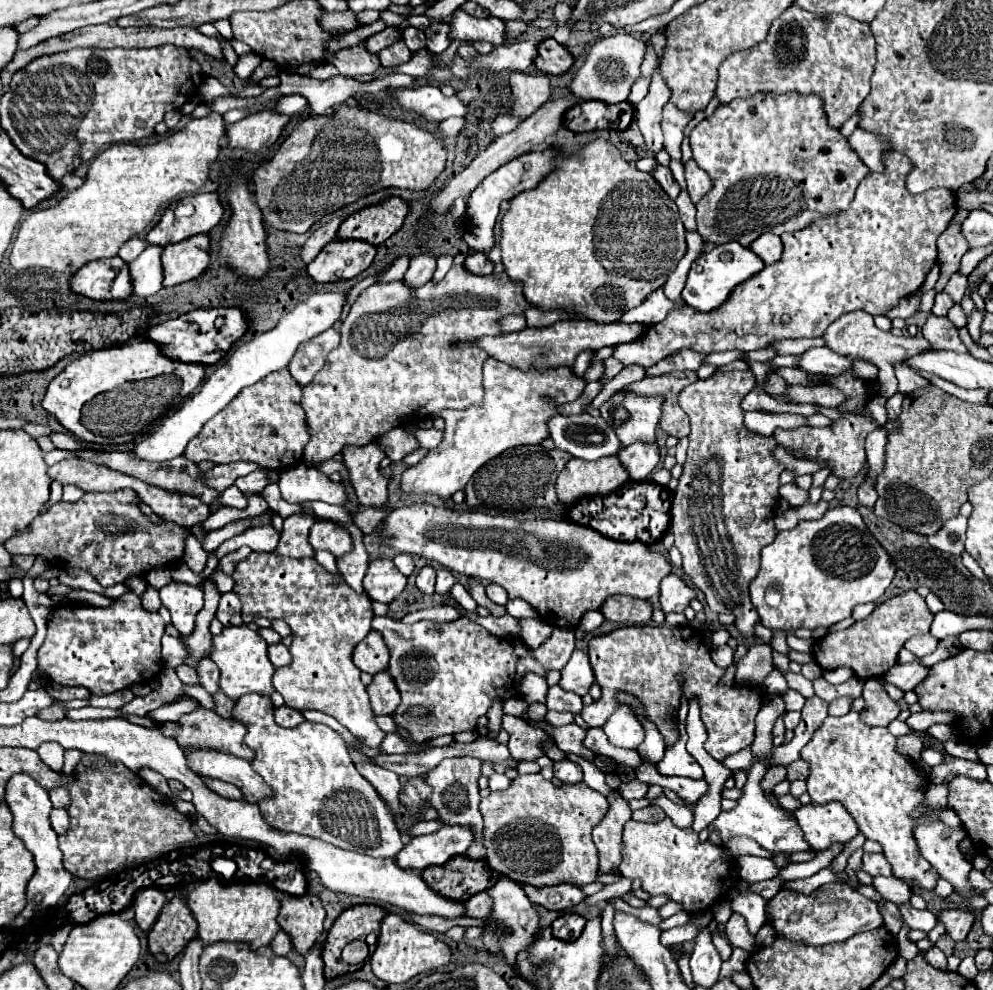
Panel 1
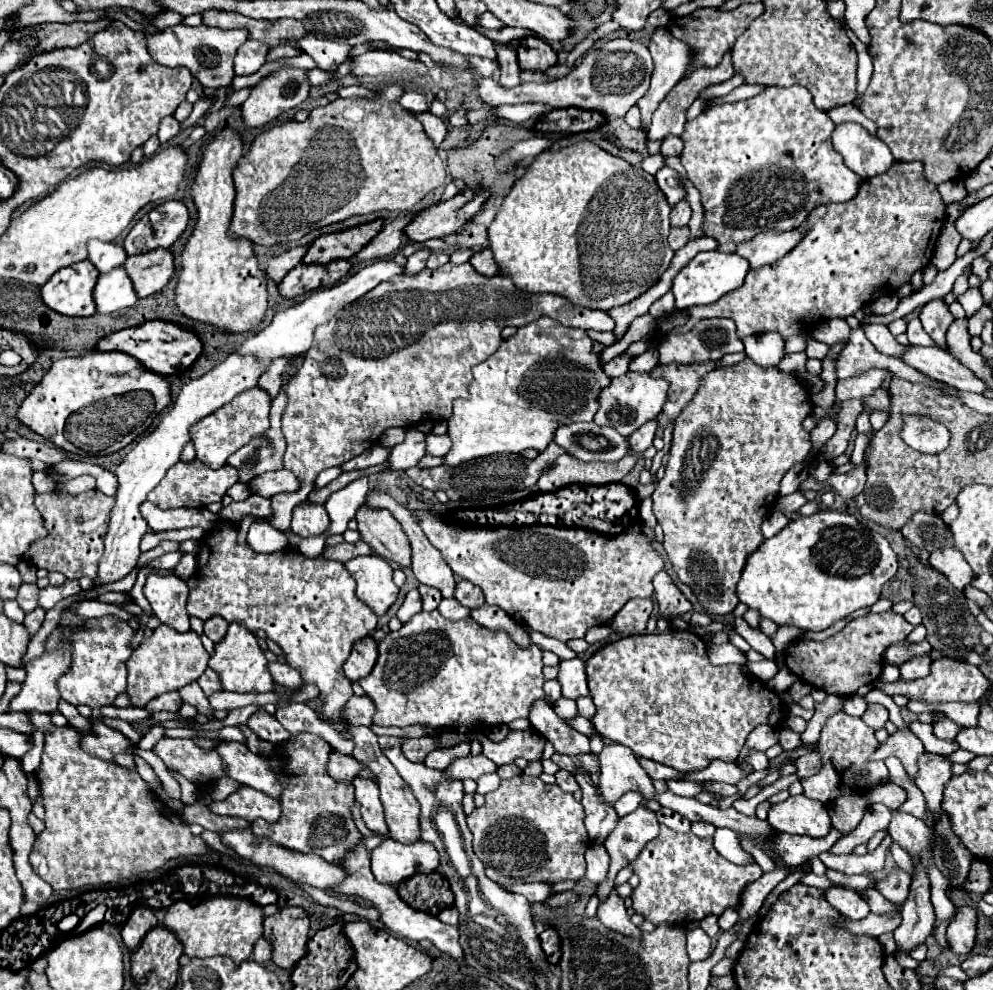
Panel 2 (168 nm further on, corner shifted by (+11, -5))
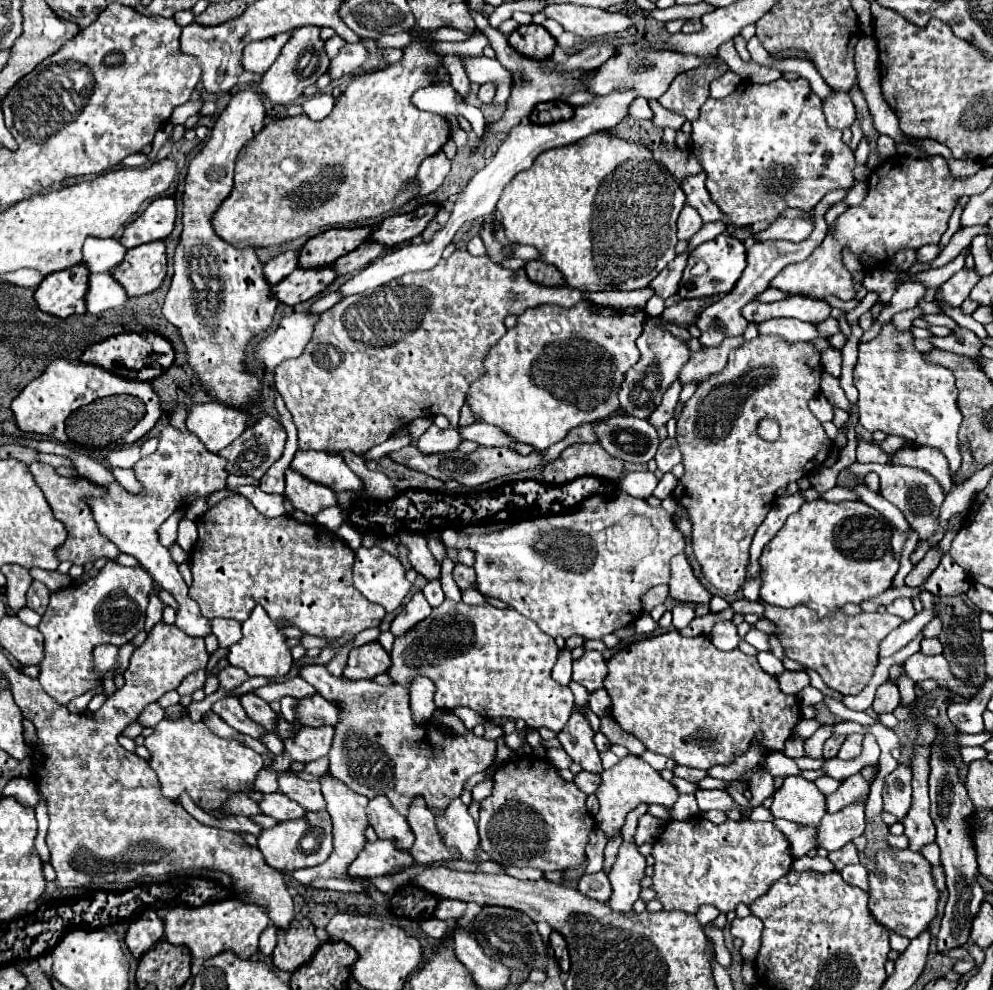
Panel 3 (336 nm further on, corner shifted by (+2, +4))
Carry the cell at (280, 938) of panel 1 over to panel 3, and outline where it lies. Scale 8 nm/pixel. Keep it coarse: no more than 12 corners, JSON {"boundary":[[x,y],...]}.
{"boundary":[[275,925],[261,933],[259,951],[271,955],[277,937]]}

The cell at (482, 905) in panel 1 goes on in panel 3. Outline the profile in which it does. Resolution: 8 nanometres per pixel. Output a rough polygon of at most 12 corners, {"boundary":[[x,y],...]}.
{"boundary":[[441,899],[437,919],[457,921],[467,903],[459,899]]}

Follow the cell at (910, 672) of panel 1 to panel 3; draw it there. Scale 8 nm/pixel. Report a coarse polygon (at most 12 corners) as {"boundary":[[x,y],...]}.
{"boundary":[[923,639],[923,655],[939,655],[941,643],[937,639]]}

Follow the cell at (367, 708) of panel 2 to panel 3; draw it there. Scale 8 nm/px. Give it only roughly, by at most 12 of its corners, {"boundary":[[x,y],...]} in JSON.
{"boundary":[[321,695],[301,699],[299,725],[339,723],[339,705]]}

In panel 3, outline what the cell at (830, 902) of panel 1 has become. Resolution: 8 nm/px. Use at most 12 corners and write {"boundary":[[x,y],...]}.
{"boundary":[[929,861],[871,877],[871,913],[911,939],[937,915]]}

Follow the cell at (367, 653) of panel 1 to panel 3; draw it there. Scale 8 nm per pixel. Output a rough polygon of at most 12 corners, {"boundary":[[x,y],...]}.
{"boundary":[[379,641],[351,649],[343,675],[371,679],[389,667]]}

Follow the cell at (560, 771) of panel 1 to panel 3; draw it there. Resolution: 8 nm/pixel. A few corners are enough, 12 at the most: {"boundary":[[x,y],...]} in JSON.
{"boundary":[[579,771],[573,783],[583,793],[595,793],[601,777],[589,771]]}

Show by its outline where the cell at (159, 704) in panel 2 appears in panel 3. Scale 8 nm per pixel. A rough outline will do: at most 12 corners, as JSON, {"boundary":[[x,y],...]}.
{"boundary":[[205,671],[181,681],[179,695],[193,695],[205,685]]}

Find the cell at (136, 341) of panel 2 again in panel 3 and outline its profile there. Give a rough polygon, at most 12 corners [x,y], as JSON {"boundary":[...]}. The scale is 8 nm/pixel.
{"boundary":[[155,331],[119,333],[91,345],[81,361],[151,381],[175,361]]}

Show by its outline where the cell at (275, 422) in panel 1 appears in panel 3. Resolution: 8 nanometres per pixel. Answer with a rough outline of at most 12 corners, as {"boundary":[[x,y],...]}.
{"boundary":[[209,401],[187,429],[219,453],[247,429],[243,407]]}

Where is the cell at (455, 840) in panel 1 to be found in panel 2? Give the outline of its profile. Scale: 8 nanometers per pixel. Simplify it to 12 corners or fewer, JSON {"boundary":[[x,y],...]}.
{"boundary":[[386,838],[370,856],[376,882],[434,872],[436,848]]}

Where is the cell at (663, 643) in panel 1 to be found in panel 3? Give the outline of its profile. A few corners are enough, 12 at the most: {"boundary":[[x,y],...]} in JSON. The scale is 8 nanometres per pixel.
{"boundary":[[677,629],[607,661],[611,715],[709,769],[801,719],[757,659]]}

